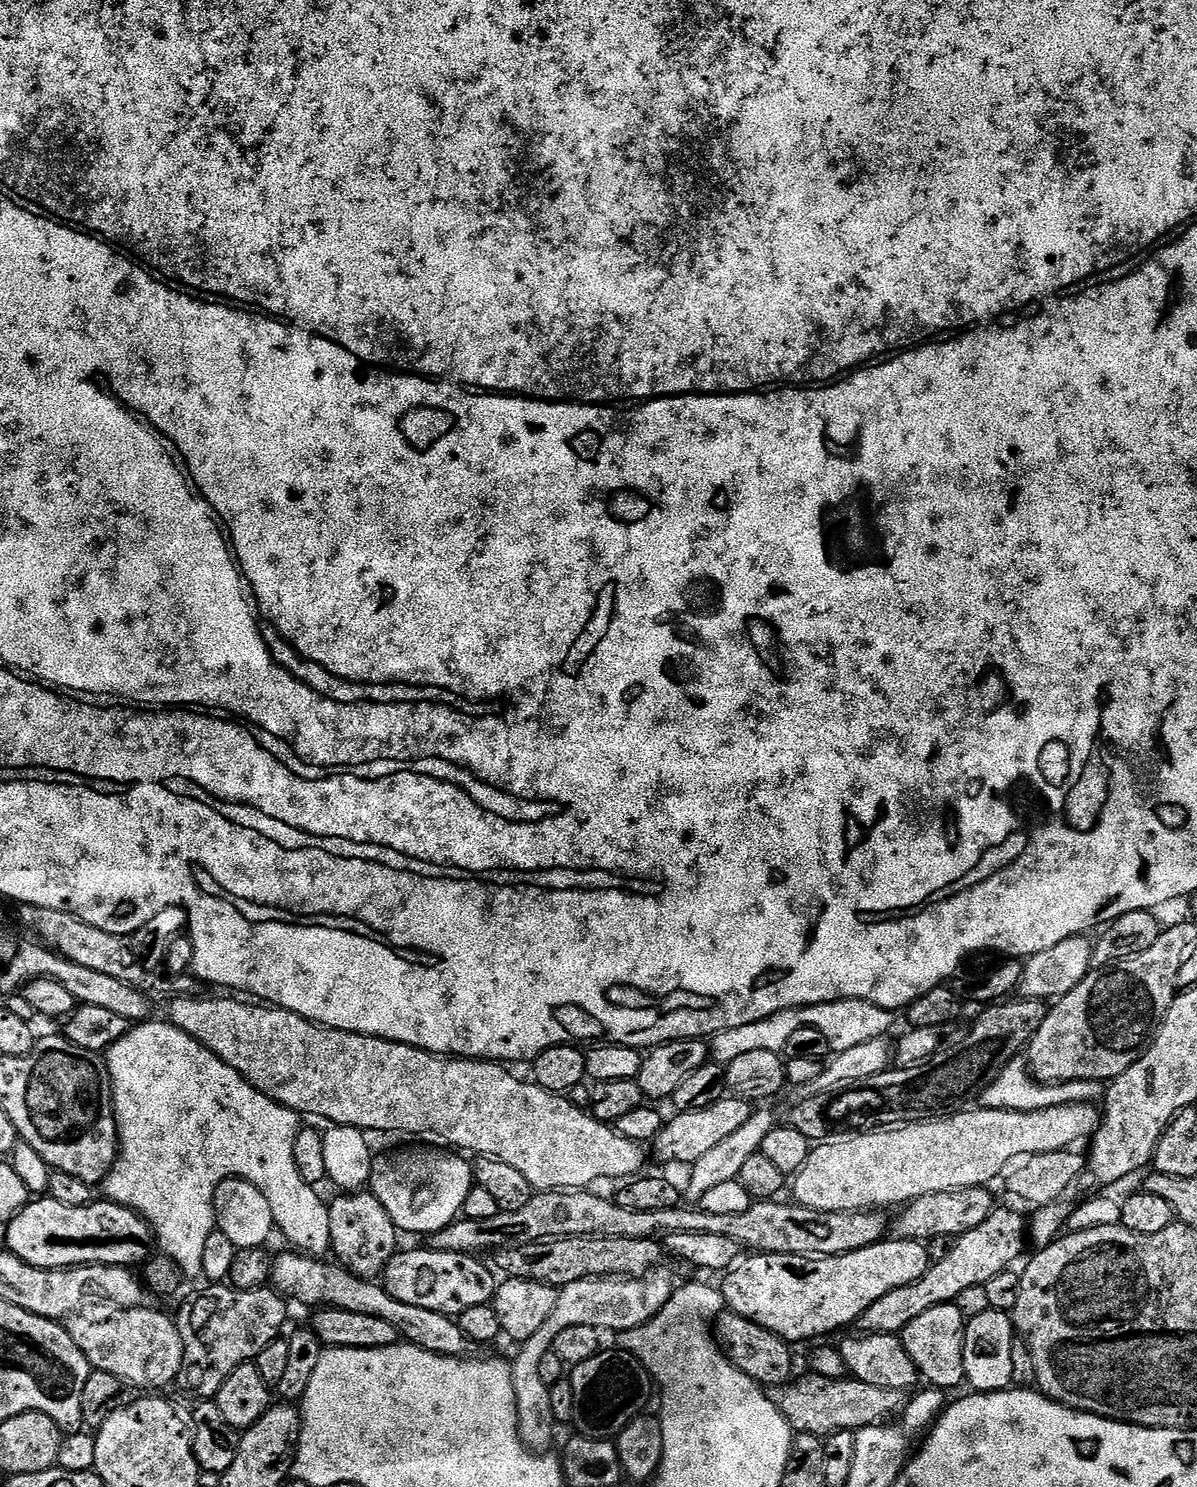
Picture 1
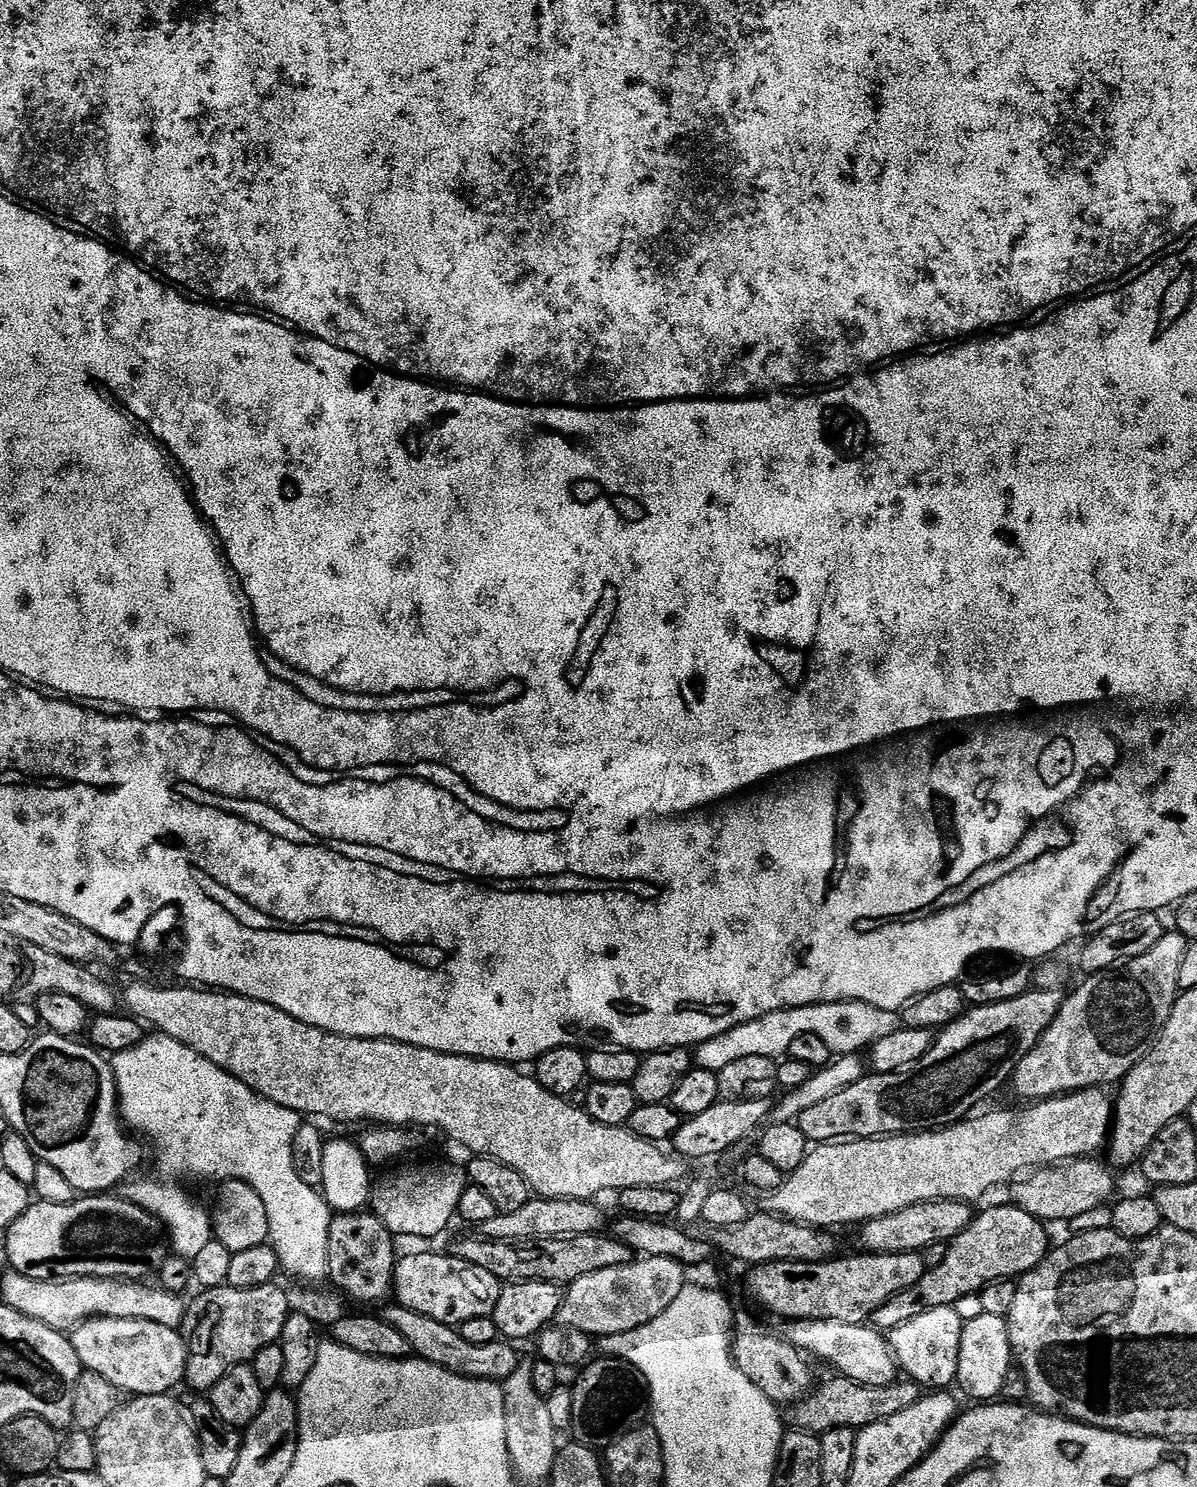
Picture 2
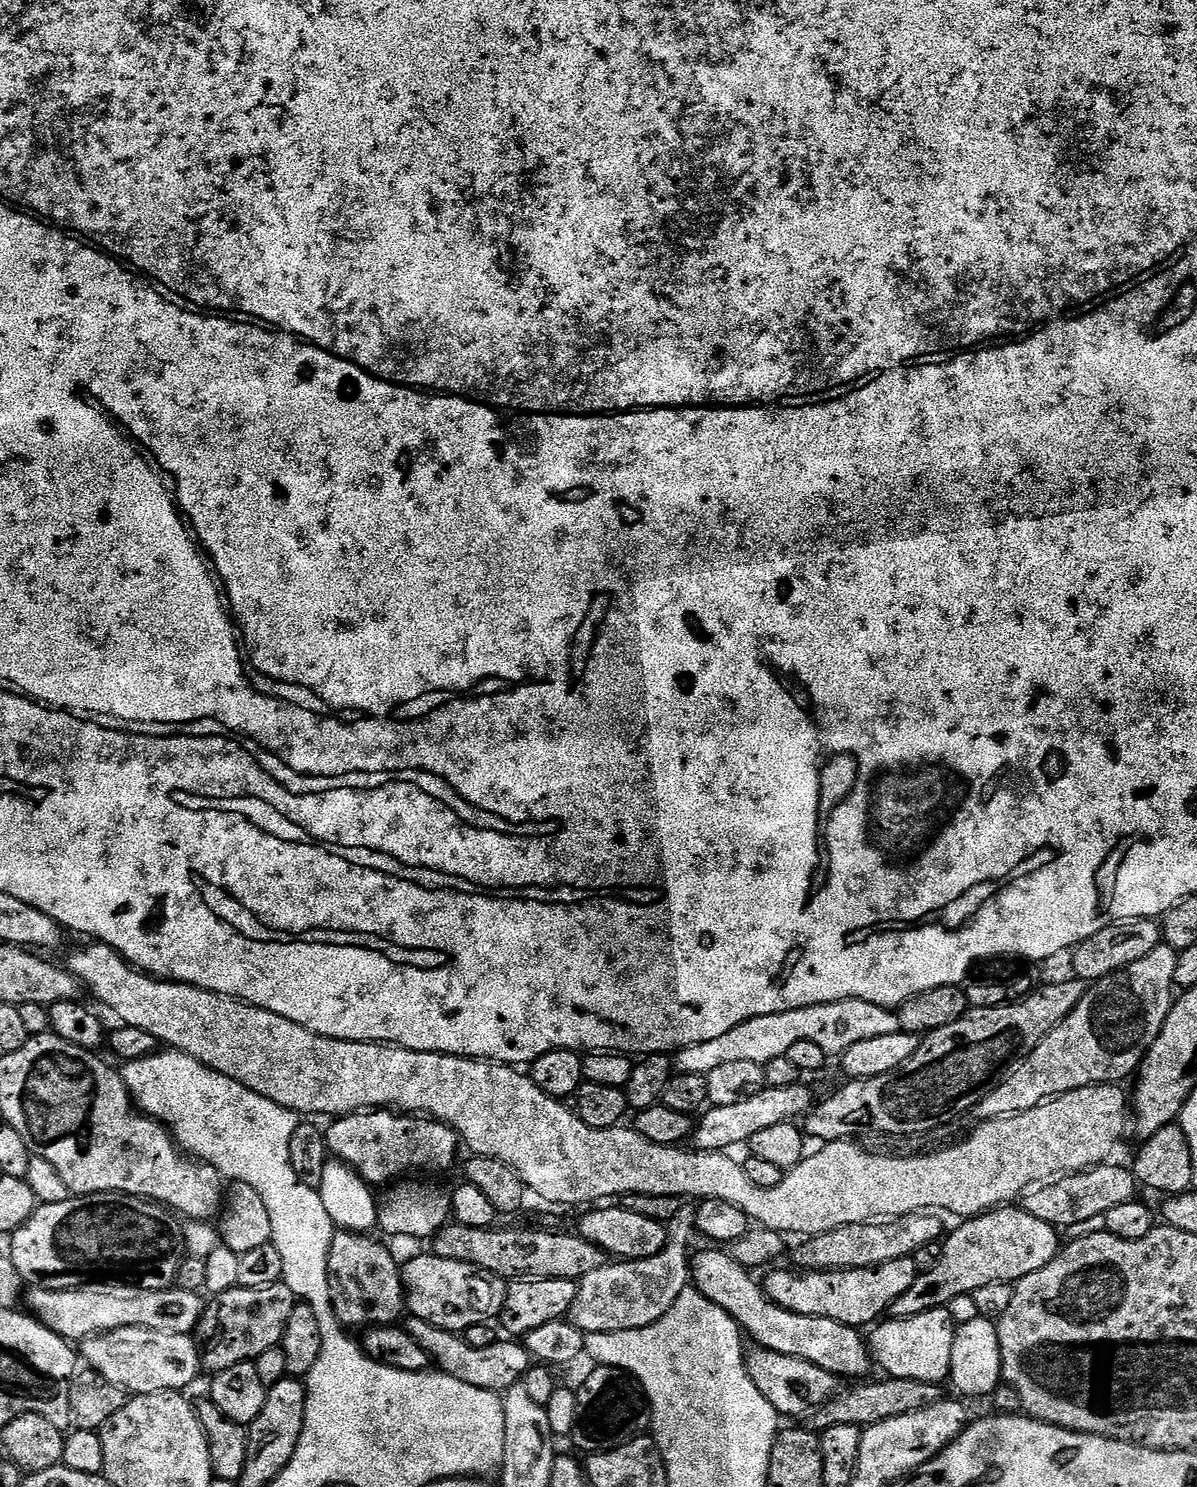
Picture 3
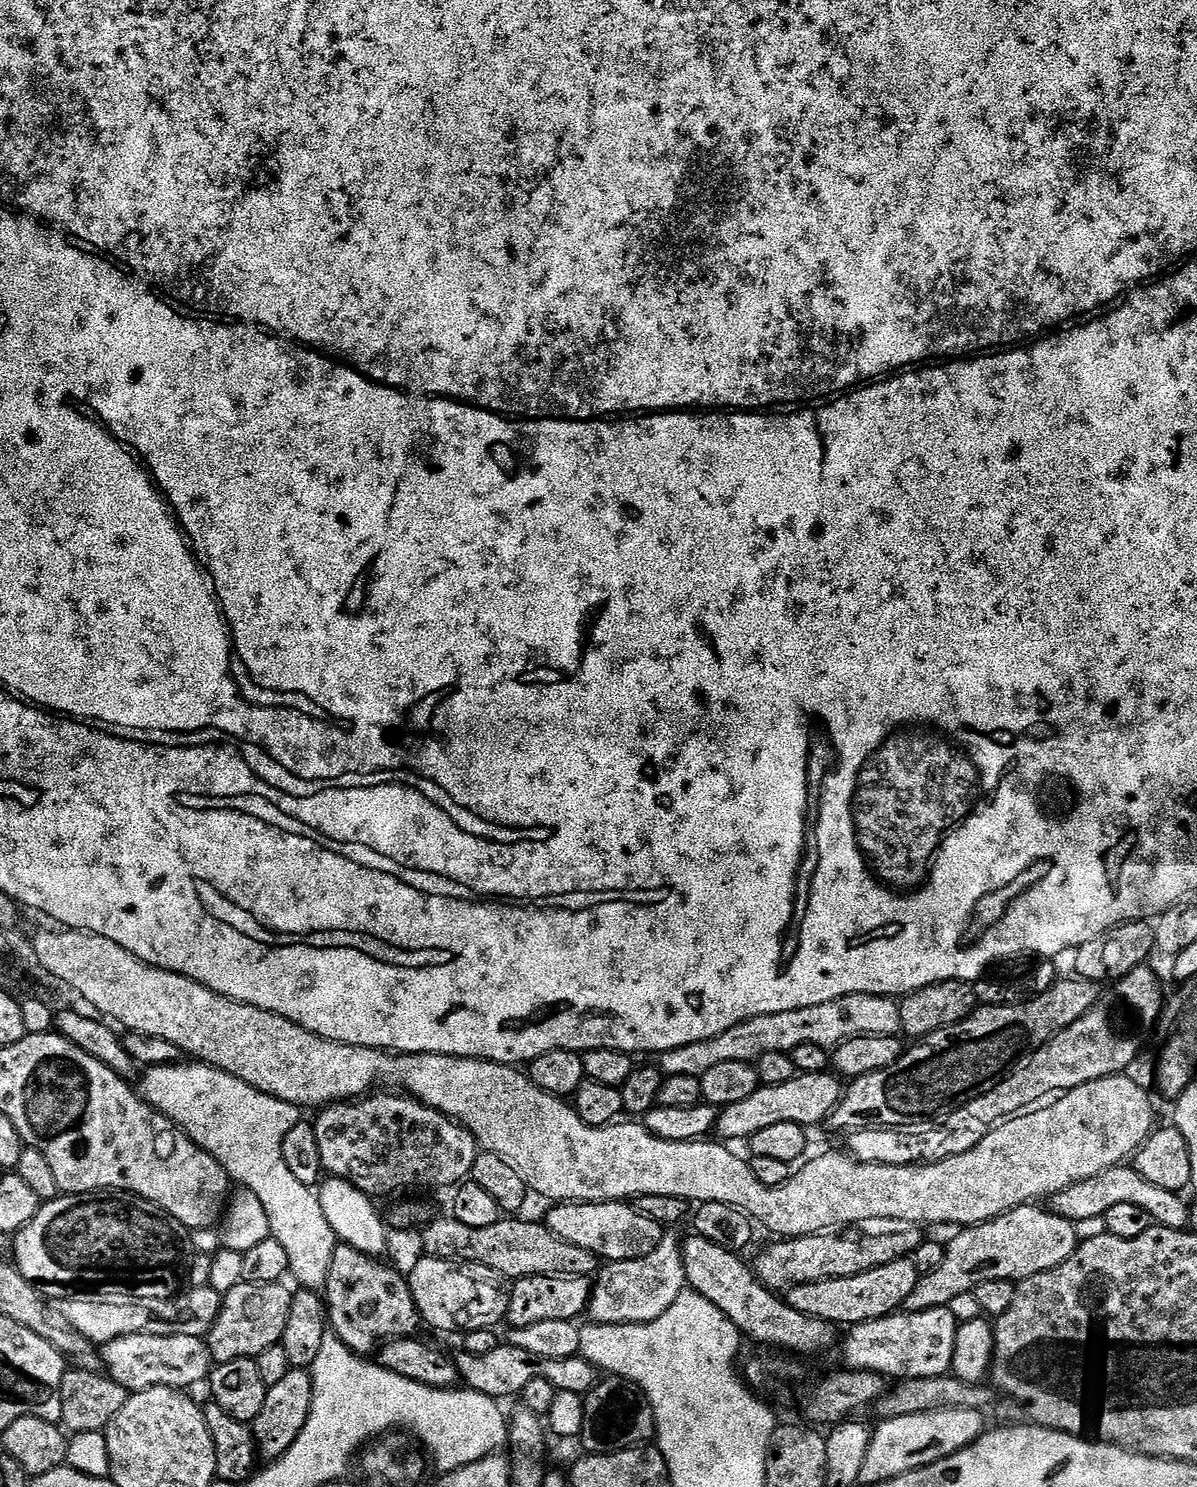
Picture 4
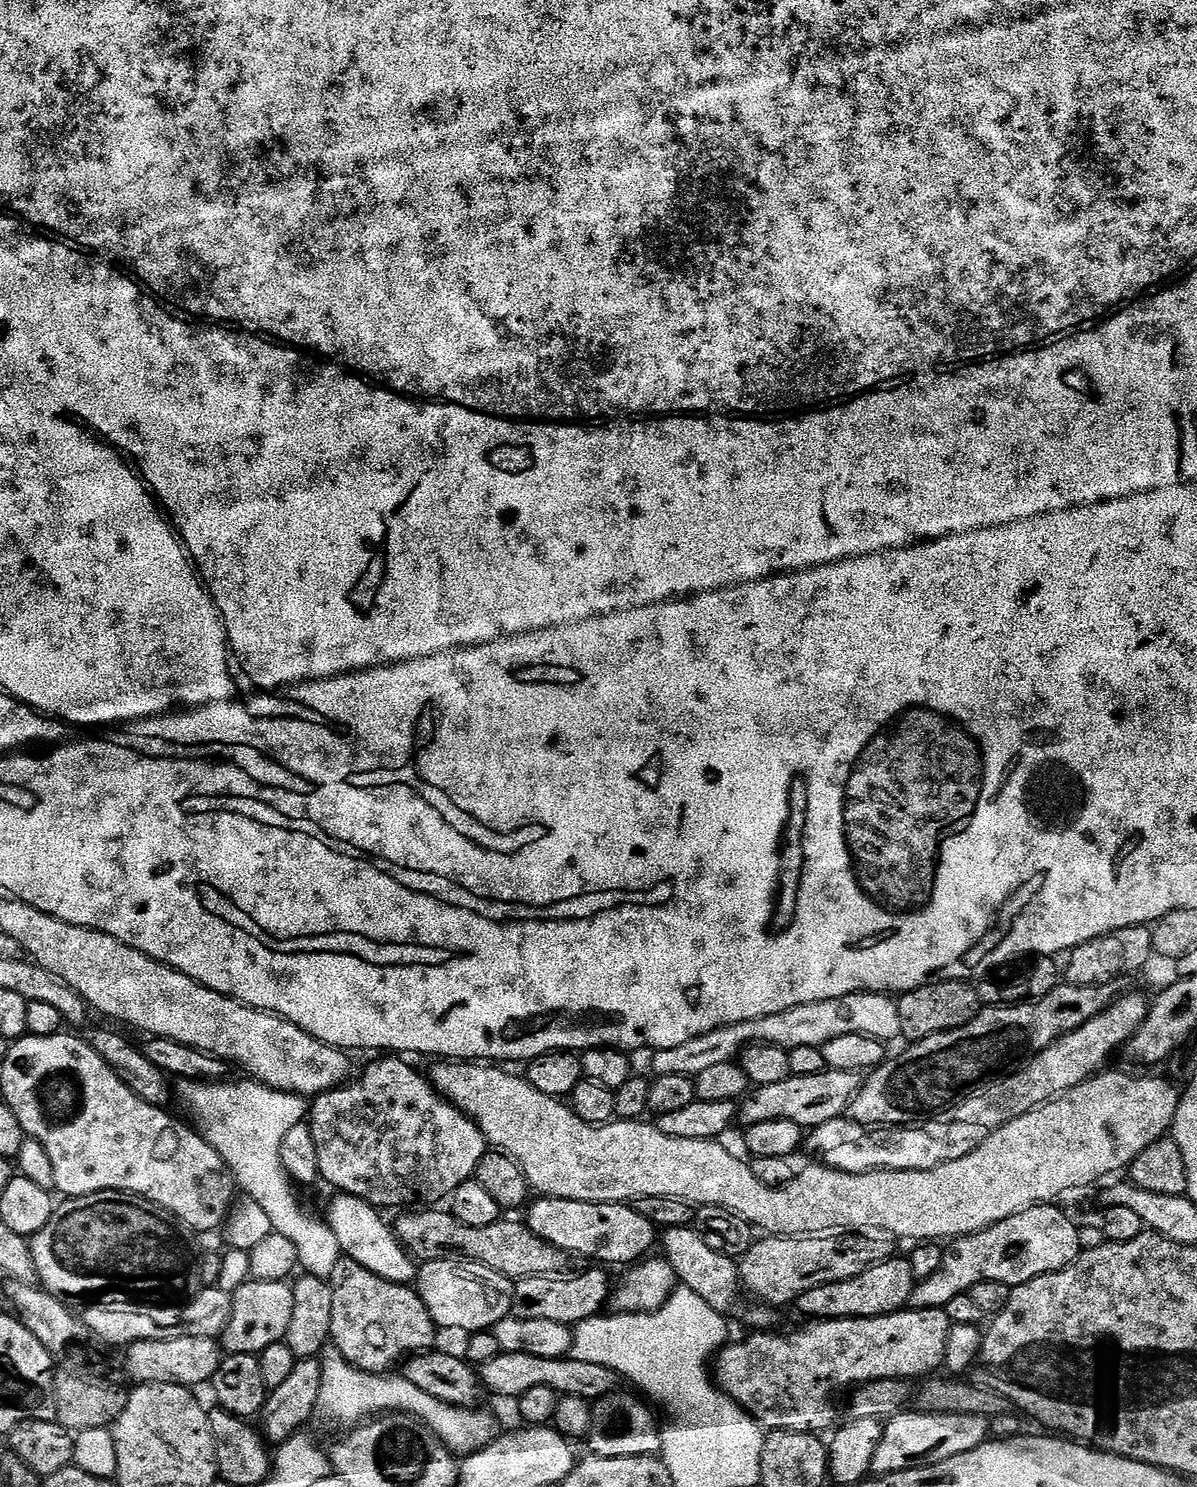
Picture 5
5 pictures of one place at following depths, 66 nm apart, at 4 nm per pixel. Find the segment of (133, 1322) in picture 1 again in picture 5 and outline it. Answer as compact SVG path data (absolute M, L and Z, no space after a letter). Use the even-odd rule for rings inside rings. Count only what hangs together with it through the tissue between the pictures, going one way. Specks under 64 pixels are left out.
M170 1338L139 1340L128 1345L128 1372L136 1384L207 1385L214 1378L222 1359L222 1348L213 1338Z

